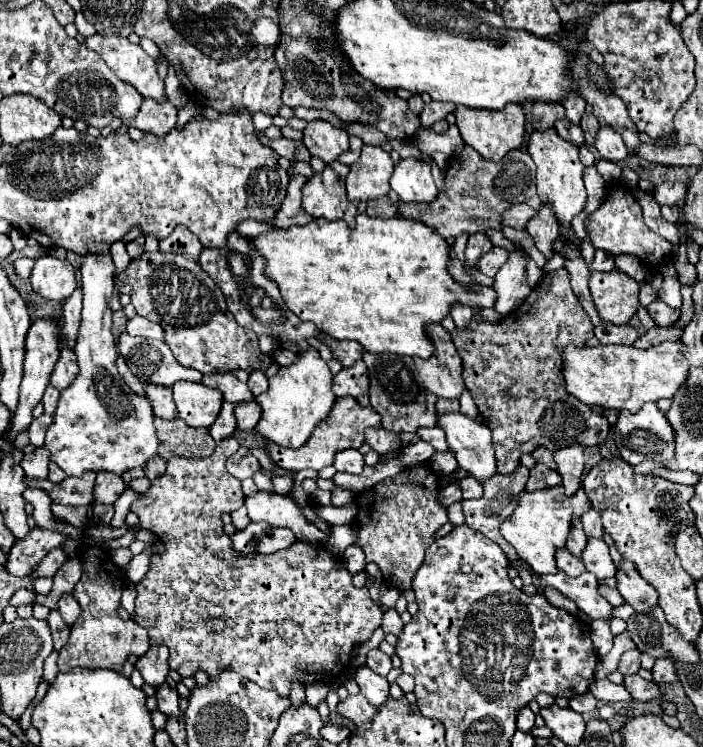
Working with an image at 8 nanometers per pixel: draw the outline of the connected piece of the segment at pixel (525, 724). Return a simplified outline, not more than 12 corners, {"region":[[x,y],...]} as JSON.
{"region":[[529,707],[517,713],[517,729],[531,731],[535,713]]}

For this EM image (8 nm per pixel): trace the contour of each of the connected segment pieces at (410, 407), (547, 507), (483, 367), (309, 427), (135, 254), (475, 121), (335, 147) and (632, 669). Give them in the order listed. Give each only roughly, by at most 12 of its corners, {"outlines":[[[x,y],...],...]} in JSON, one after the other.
{"outlines":[[[367,353],[381,425],[435,427],[435,399],[411,357]],[[583,487],[519,493],[501,535],[533,573],[557,573]],[[555,269],[499,323],[451,337],[493,433],[523,453],[603,443],[603,409],[563,393],[561,349],[593,323]],[[317,349],[299,351],[255,397],[257,435],[301,447],[335,403]],[[141,236],[126,243],[132,259],[144,252],[145,237]],[[521,105],[455,107],[457,127],[483,159],[521,147]],[[311,121],[303,143],[313,157],[335,161],[349,135],[329,121]],[[625,651],[619,661],[621,673],[639,671],[639,651]]]}

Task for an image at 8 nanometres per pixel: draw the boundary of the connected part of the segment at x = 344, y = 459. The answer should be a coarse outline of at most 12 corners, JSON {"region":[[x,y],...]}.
{"region":[[357,449],[339,451],[333,467],[345,473],[361,473],[365,463]]}

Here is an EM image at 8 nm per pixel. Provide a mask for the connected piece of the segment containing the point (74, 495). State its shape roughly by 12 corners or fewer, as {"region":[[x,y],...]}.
{"region":[[95,473],[49,479],[23,479],[71,507],[93,505]]}

